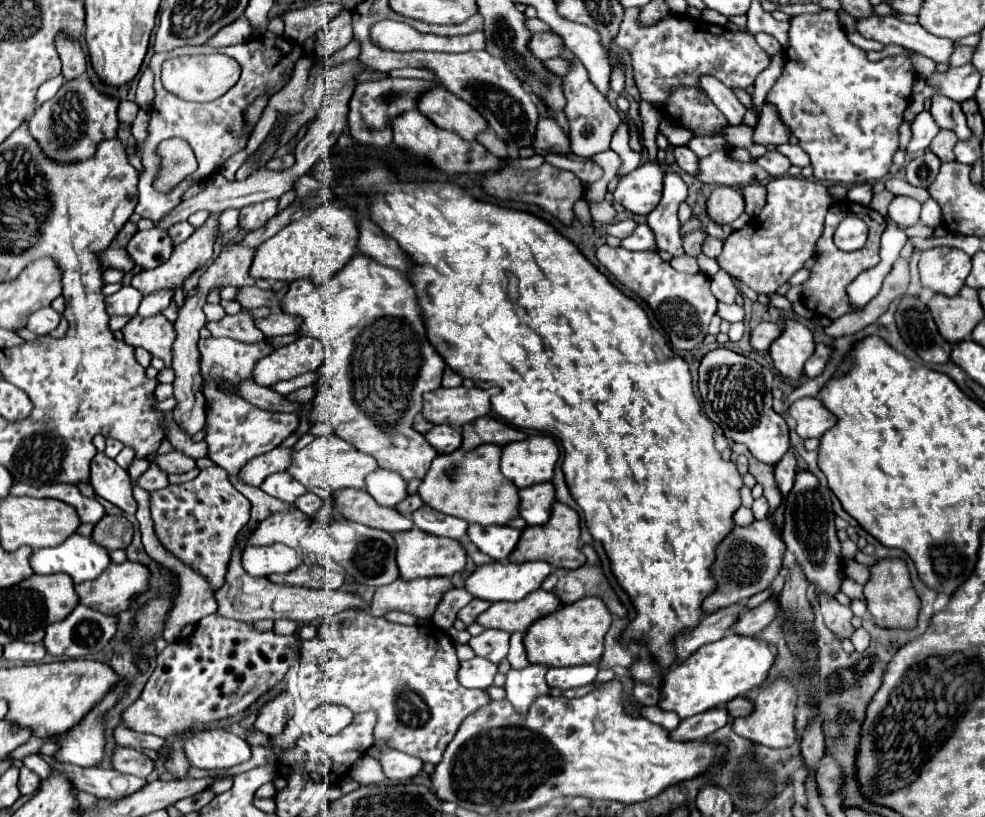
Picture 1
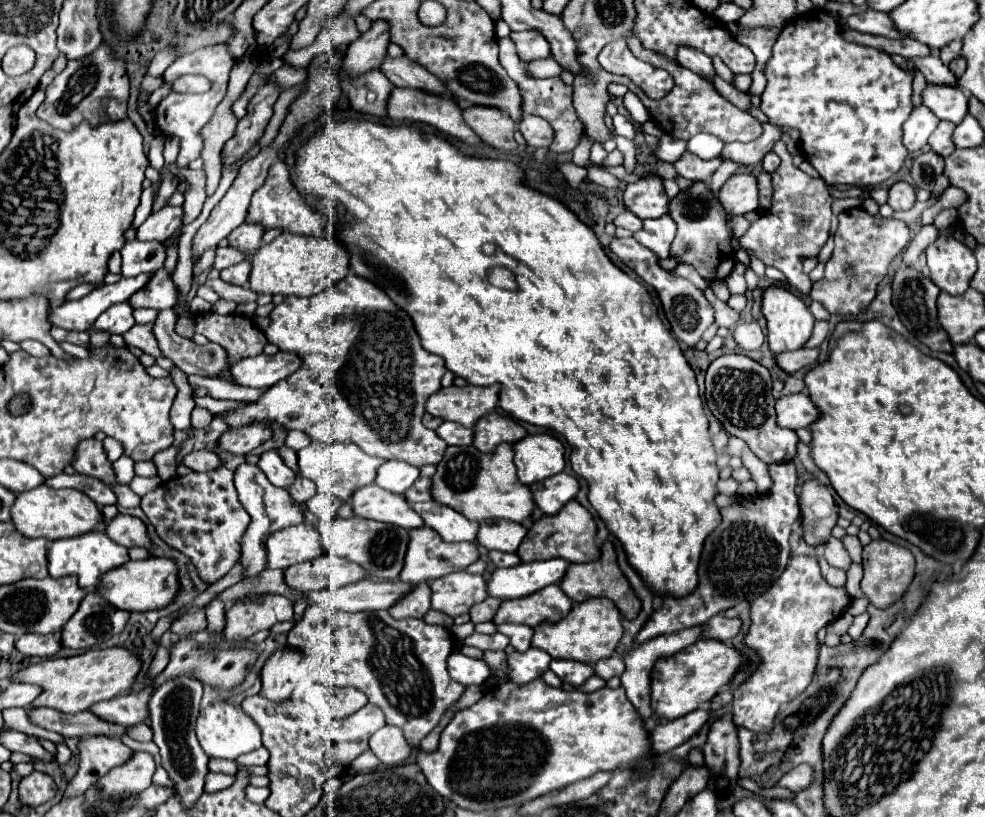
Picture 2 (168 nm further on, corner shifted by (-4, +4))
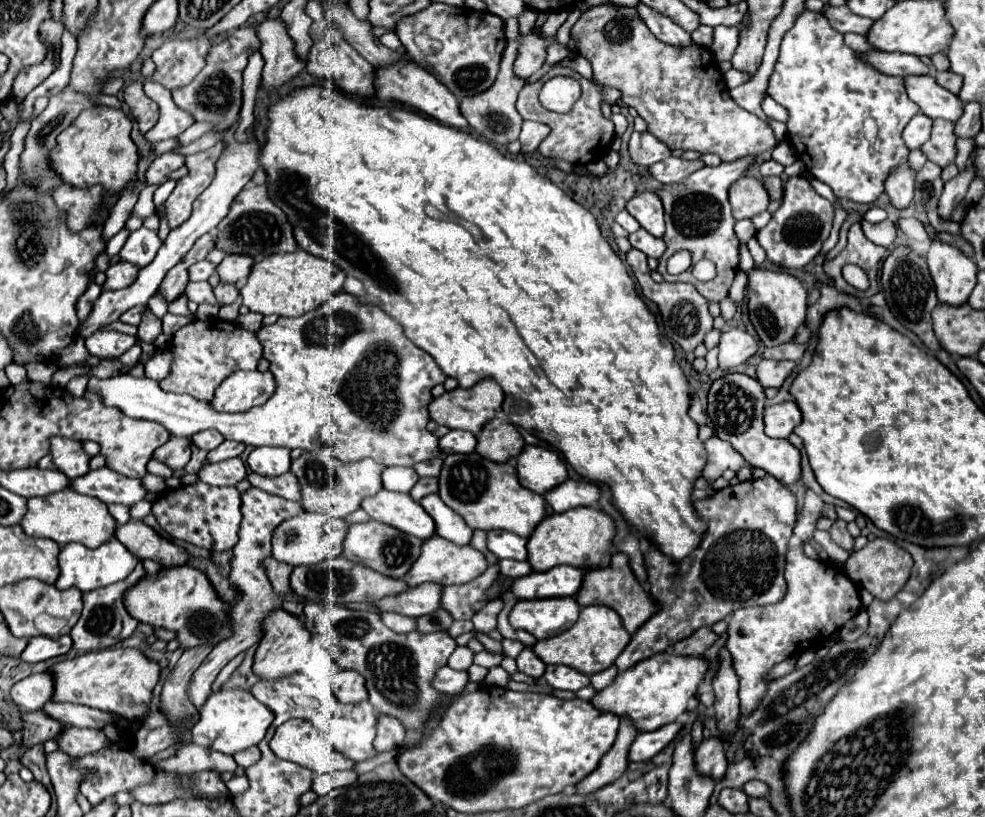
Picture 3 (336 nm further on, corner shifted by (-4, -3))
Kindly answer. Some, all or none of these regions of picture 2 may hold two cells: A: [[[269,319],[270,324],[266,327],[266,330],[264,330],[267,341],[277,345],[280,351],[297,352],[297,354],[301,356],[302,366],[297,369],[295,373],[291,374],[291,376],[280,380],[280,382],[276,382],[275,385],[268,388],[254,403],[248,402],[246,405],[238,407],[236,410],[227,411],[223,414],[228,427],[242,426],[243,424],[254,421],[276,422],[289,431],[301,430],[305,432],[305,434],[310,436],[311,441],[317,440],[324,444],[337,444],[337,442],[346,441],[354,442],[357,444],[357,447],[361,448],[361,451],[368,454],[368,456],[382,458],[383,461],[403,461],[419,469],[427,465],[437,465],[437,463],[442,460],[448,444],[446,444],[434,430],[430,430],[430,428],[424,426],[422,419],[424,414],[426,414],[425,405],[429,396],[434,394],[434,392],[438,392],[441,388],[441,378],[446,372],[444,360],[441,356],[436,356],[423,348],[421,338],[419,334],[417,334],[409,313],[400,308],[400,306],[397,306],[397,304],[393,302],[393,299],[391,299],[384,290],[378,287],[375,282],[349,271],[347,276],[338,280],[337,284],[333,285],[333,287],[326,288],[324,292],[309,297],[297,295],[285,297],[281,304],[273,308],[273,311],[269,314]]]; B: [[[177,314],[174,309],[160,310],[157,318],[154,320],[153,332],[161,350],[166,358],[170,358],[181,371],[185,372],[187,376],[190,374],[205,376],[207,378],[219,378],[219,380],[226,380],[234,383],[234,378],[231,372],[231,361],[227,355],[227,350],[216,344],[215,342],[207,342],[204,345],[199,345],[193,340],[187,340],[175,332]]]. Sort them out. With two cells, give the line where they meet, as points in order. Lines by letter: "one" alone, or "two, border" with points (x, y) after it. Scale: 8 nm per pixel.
A: one
B: one

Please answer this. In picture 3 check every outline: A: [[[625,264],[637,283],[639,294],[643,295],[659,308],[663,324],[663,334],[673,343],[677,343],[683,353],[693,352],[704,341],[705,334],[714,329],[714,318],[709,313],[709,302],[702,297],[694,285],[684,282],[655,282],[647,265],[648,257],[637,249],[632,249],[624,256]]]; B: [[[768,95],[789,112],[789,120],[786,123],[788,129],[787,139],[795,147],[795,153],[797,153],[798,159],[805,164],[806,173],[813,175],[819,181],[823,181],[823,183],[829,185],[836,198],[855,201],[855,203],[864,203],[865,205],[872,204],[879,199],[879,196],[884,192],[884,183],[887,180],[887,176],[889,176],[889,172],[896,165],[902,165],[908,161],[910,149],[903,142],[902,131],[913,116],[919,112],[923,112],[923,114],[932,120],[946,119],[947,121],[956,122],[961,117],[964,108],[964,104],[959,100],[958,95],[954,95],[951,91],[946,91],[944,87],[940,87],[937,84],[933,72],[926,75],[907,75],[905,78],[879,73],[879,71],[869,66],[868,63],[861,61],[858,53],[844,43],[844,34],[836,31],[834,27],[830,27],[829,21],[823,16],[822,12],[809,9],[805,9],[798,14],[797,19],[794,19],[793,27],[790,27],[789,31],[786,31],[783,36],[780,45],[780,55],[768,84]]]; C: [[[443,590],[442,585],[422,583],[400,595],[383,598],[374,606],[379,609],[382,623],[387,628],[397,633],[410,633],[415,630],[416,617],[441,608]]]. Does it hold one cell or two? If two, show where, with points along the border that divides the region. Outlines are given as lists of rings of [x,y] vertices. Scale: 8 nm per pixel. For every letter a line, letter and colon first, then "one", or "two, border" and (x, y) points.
A: one
B: two, border (904, 78), (903, 86), (906, 95), (920, 111)
C: two, border (380, 613), (387, 611), (400, 612), (414, 619)

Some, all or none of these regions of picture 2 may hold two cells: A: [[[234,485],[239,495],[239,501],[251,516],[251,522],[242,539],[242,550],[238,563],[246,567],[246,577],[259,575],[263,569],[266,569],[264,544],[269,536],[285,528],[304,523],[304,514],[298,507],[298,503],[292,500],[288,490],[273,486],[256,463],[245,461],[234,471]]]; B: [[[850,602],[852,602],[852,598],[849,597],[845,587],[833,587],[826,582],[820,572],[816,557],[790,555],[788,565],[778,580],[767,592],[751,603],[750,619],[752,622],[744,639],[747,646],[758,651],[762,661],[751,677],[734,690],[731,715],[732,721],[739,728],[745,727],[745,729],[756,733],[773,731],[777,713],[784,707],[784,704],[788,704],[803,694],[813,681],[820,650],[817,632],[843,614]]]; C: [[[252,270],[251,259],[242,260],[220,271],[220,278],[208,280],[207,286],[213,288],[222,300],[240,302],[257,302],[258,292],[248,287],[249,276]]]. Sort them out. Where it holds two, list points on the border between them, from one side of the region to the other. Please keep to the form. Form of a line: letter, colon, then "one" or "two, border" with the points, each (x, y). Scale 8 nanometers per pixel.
A: one
B: one
C: two, border (219, 278), (233, 283), (247, 287)

